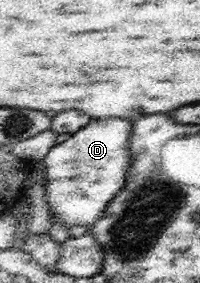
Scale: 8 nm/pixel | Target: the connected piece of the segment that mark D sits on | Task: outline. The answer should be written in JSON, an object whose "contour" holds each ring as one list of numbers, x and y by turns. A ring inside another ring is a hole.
{"contour":[[99,119,99,121,92,121,85,129,77,132,72,135,68,140,65,140,61,144,57,144,50,152,49,155,44,159,44,163,46,164,46,172,47,172,47,189,48,189,48,201,47,203,50,206,51,216,53,221,57,221,57,223,65,223,67,227,81,227,81,225,85,225,85,227,95,227,99,223,99,220,102,220,103,217,106,216,107,209,117,200,119,197,119,193,127,187,127,179,129,179,131,173,133,173,133,165,135,165,135,156,133,153,133,136,135,133,135,125,133,125,133,121,129,121,129,119]]}

